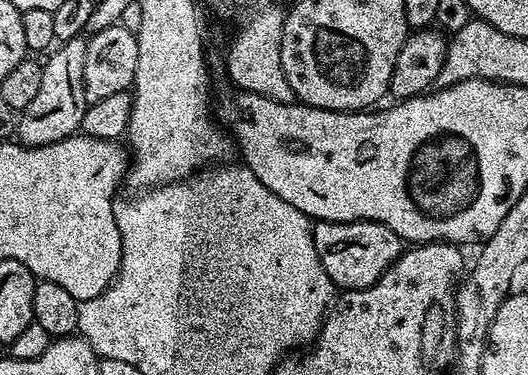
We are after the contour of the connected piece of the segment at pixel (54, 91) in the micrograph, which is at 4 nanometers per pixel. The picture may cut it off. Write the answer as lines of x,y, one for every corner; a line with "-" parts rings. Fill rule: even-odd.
78,37
62,43
50,50
47,58
43,63
43,81
39,93
31,100
31,105
20,112
17,120
16,138
27,147
51,145
55,141
63,141
69,135
78,134
87,106
83,81
83,65
87,61
86,40

